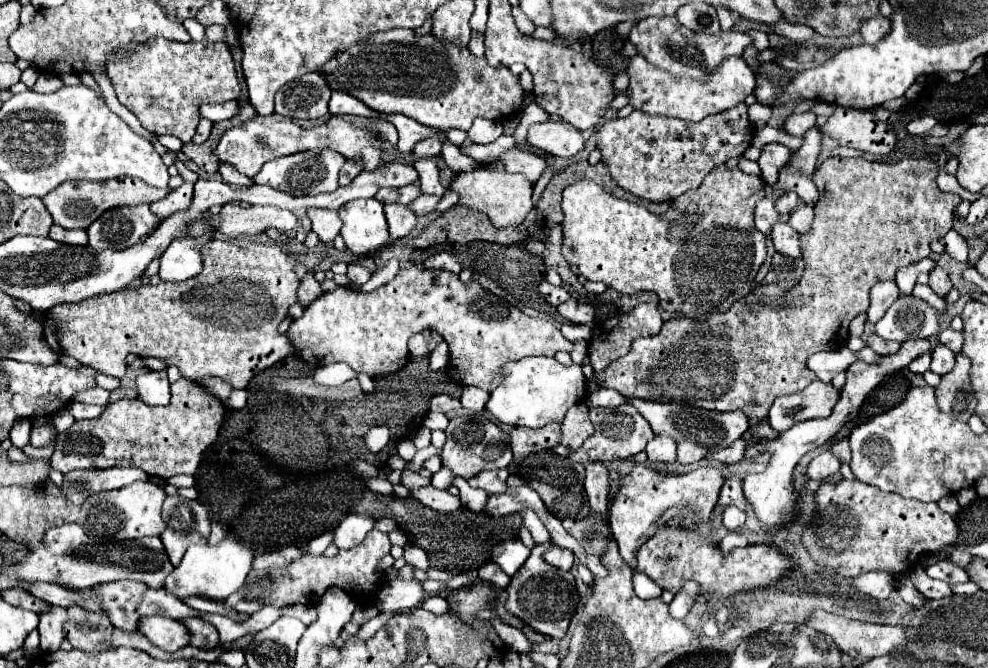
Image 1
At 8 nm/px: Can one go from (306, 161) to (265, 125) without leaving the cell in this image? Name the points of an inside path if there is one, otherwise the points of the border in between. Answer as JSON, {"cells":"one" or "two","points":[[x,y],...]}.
{"cells":"two","points":[[266,163],[275,160],[275,158],[285,157],[297,152],[317,151],[330,147]]}

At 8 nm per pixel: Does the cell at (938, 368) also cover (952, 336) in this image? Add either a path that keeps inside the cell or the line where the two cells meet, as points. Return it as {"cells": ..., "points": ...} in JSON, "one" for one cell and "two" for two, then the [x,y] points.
{"cells":"two","points":[[939,344],[944,344],[945,346],[947,346],[947,348],[950,348],[955,354],[957,354]]}

